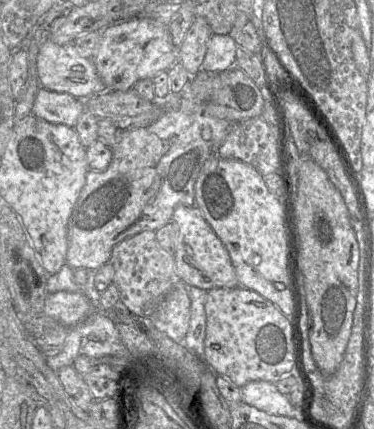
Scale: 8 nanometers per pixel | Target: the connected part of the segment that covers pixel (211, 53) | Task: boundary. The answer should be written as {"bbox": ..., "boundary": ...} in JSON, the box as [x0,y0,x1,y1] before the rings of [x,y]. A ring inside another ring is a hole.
{"bbox":[201,34,237,72],"boundary":[[[213,34],[201,64],[205,72],[223,72],[236,65],[237,44],[229,35]]]}

